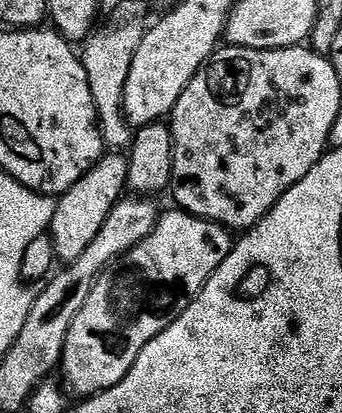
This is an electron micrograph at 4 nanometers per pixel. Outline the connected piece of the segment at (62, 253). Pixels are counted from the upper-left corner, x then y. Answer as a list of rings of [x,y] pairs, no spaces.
[[[106,153],[87,174],[79,177],[79,181],[75,181],[75,185],[71,185],[71,189],[67,189],[59,196],[55,217],[47,234],[53,241],[54,256],[62,264],[75,262],[87,250],[87,245],[95,241],[99,229],[103,229],[103,221],[107,221],[107,213],[111,213],[113,206],[121,202],[128,186],[128,158],[121,153]]]

